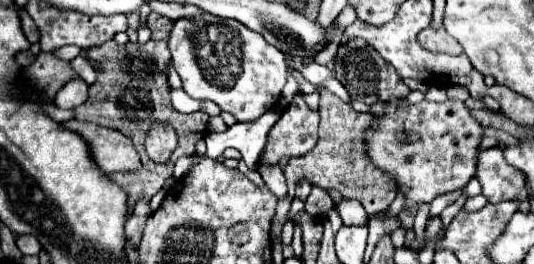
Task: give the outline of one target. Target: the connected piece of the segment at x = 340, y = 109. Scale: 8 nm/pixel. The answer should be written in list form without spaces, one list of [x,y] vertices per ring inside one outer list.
[[[320,89],[320,135],[316,147],[304,157],[292,157],[286,165],[286,183],[288,183],[288,199],[280,199],[276,207],[276,217],[272,225],[272,237],[280,235],[282,225],[286,221],[286,213],[294,199],[294,187],[300,179],[318,183],[326,191],[338,191],[346,199],[358,199],[364,209],[374,215],[386,211],[396,197],[396,185],[388,181],[386,173],[380,173],[372,161],[368,161],[368,153],[364,153],[364,129],[372,125],[372,113],[356,113],[350,103],[340,101],[328,89]]]

